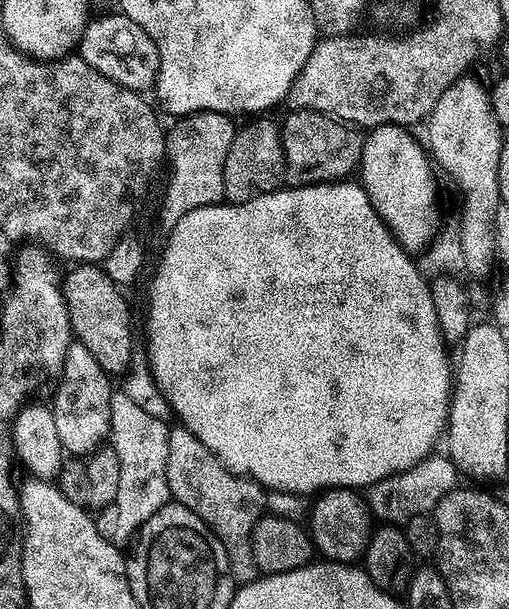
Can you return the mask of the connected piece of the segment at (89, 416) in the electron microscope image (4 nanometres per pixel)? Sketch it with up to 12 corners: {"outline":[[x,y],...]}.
{"outline":[[71,342],[52,407],[71,457],[107,443],[111,377]]}

